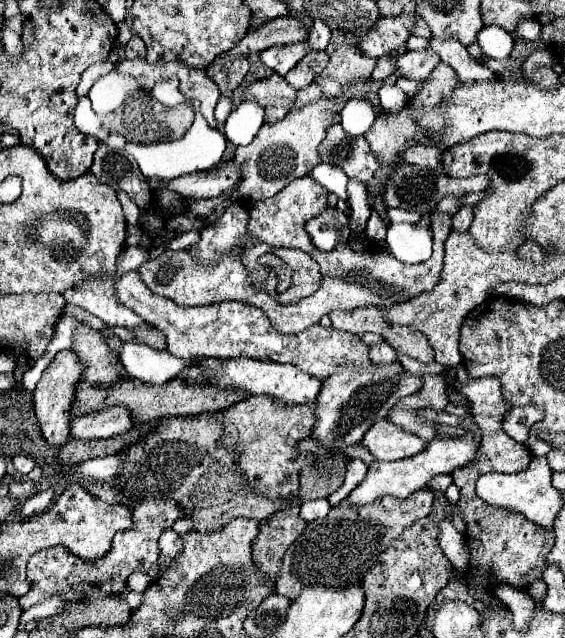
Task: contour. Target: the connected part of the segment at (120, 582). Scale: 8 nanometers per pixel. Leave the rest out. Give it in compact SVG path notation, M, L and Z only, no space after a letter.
M142 501L132 509L132 529L118 531L112 539L112 547L104 557L94 561L84 561L78 555L72 555L64 545L48 547L34 553L28 561L28 579L32 589L20 597L20 607L26 611L36 603L42 603L48 597L62 597L68 601L78 599L100 599L108 595L120 595L126 587L126 579L134 571L148 571L160 557L158 551L158 537L170 529L182 517L182 509L174 501Z

